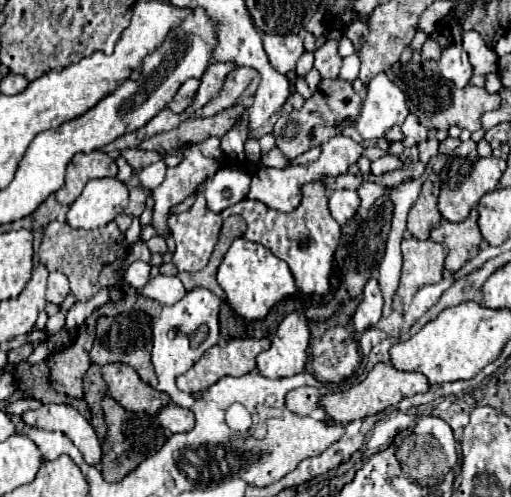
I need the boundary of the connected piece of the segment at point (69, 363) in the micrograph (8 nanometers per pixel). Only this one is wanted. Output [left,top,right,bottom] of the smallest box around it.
[50,311,99,397]

